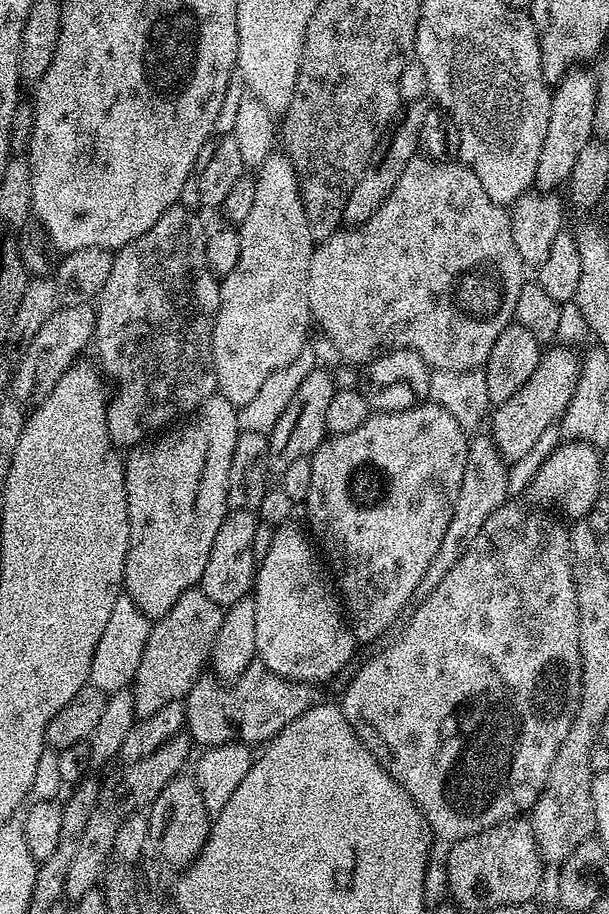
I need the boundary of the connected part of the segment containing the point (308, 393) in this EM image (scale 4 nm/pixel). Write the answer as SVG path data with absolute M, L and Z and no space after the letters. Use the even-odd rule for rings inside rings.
M317 366L310 374L306 374L306 379L298 385L290 406L286 406L282 418L278 418L278 426L274 426L274 430L267 433L269 473L282 473L296 459L309 458L320 449L328 436L326 410L330 407L335 393L334 378L327 367L324 369L323 366Z

